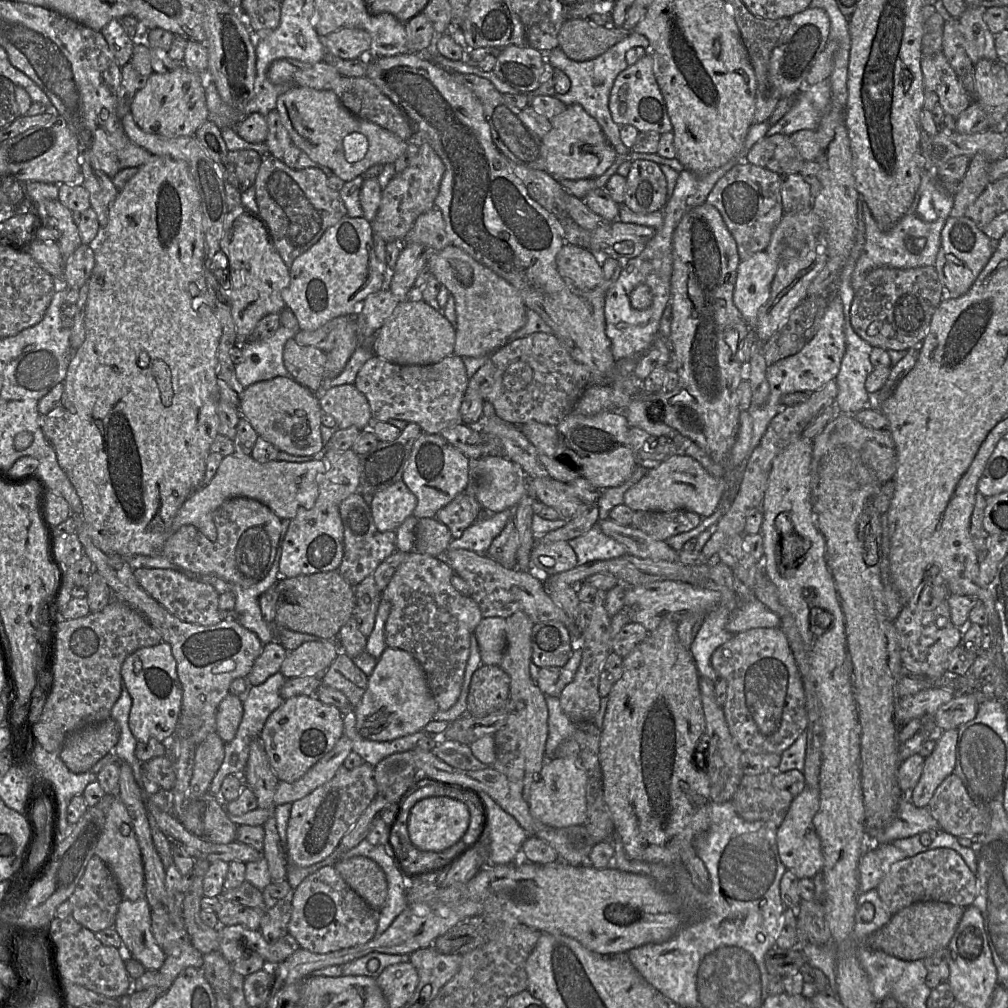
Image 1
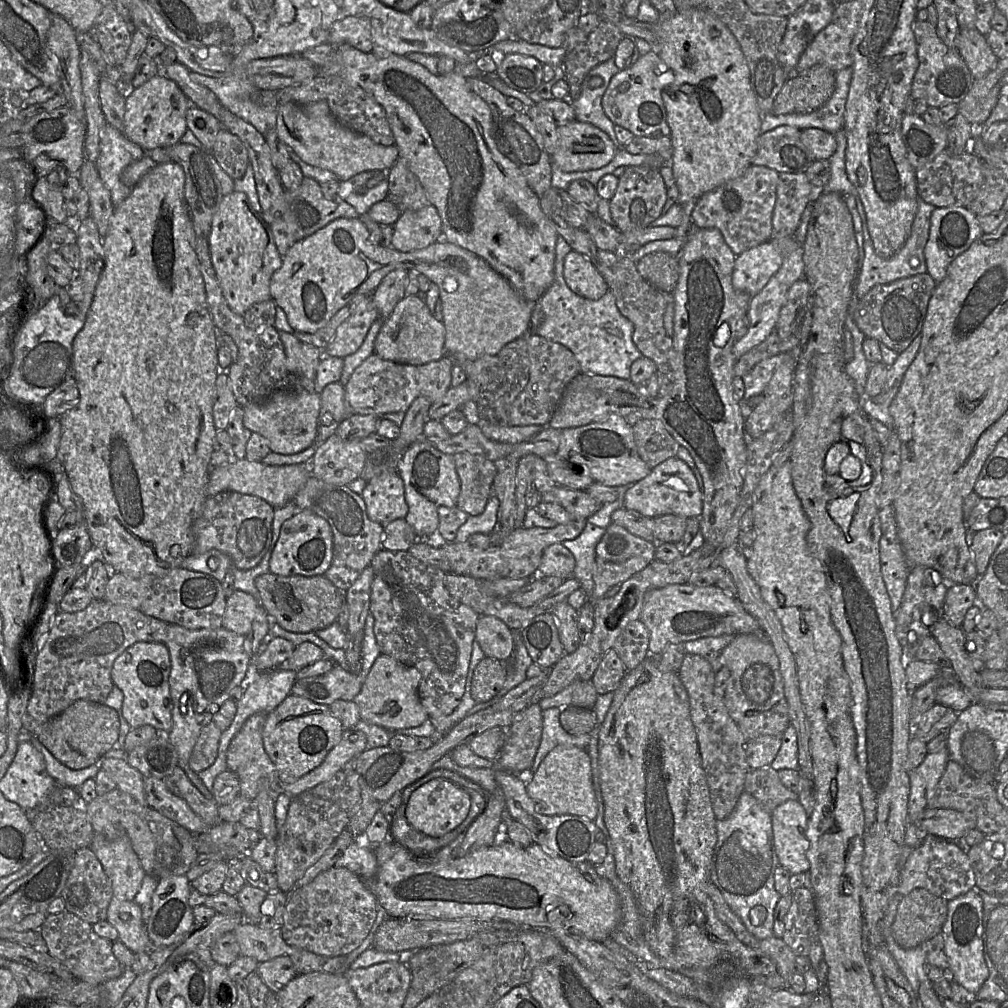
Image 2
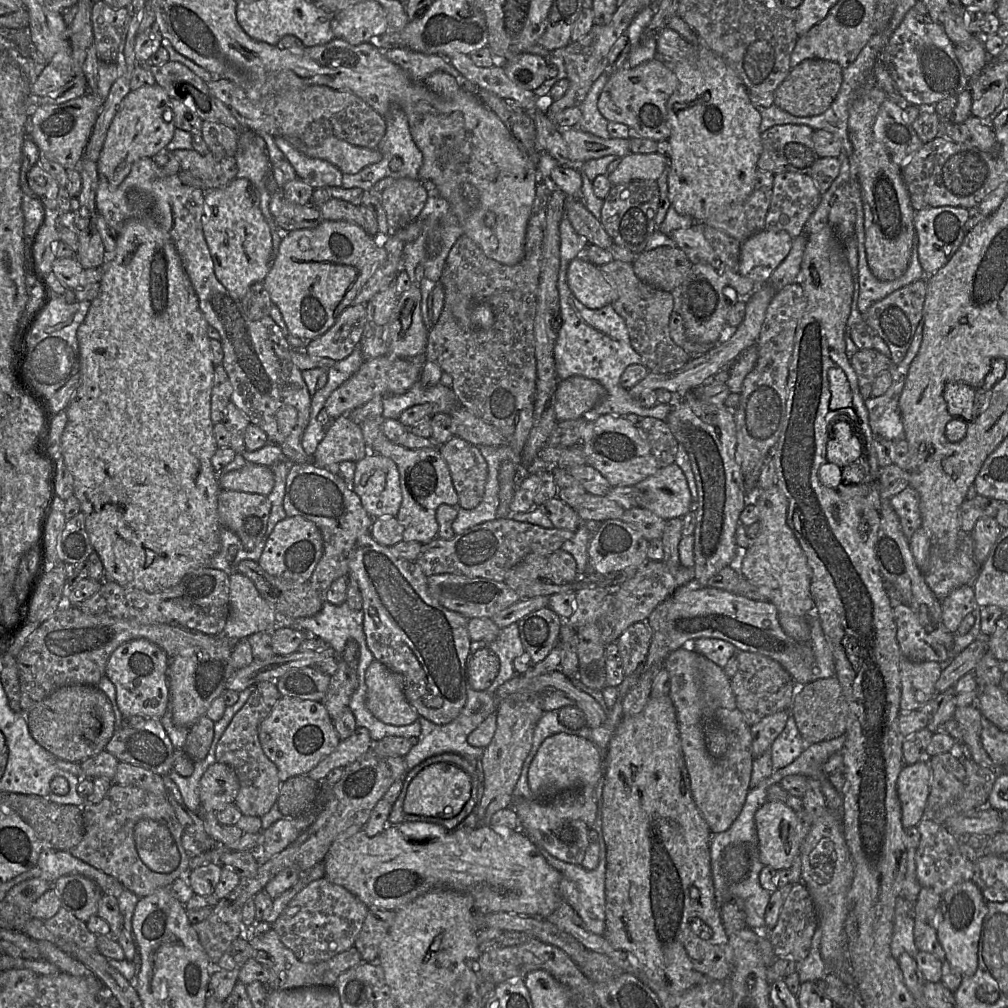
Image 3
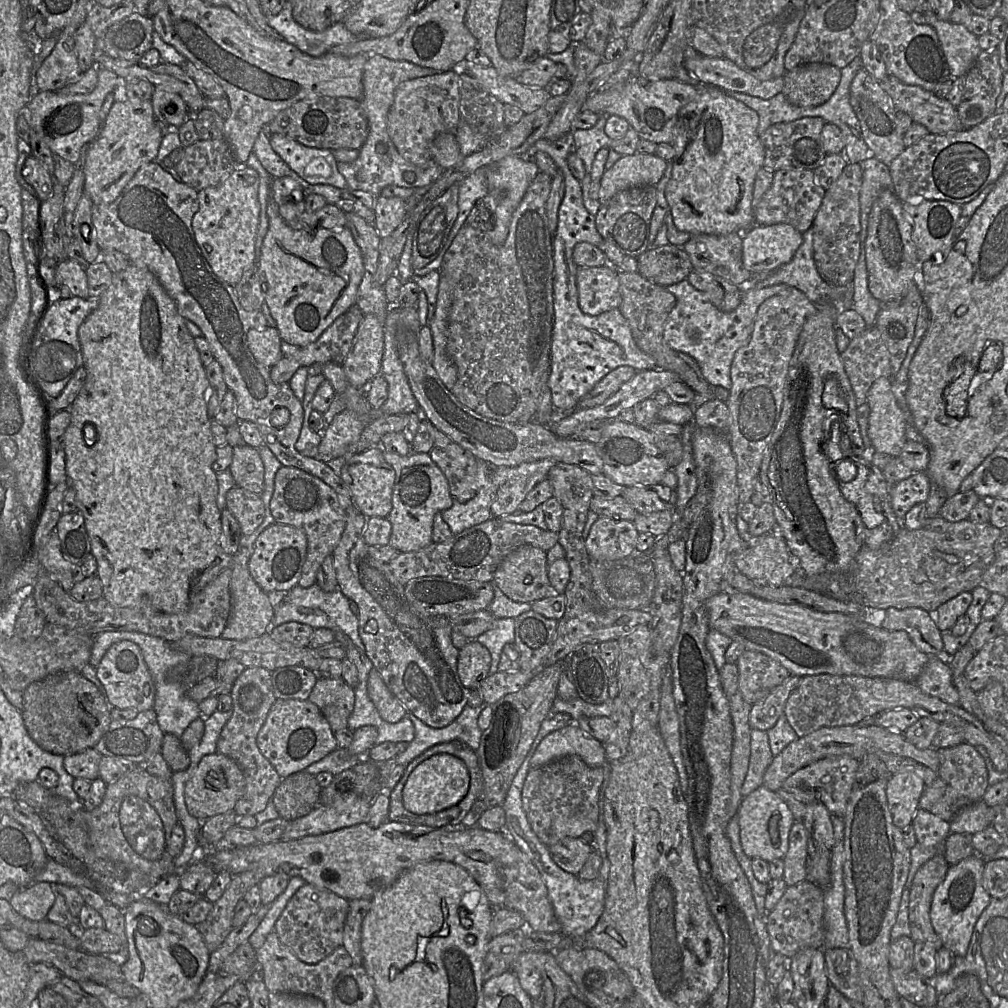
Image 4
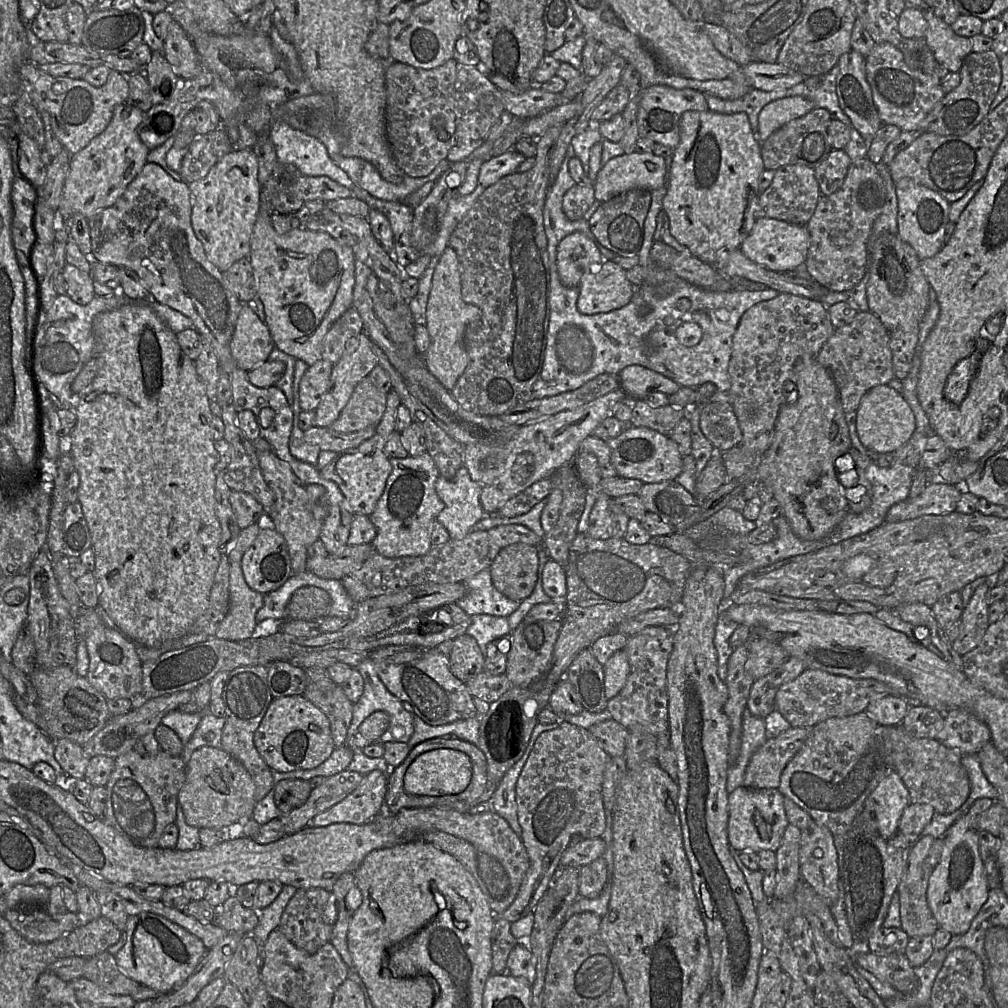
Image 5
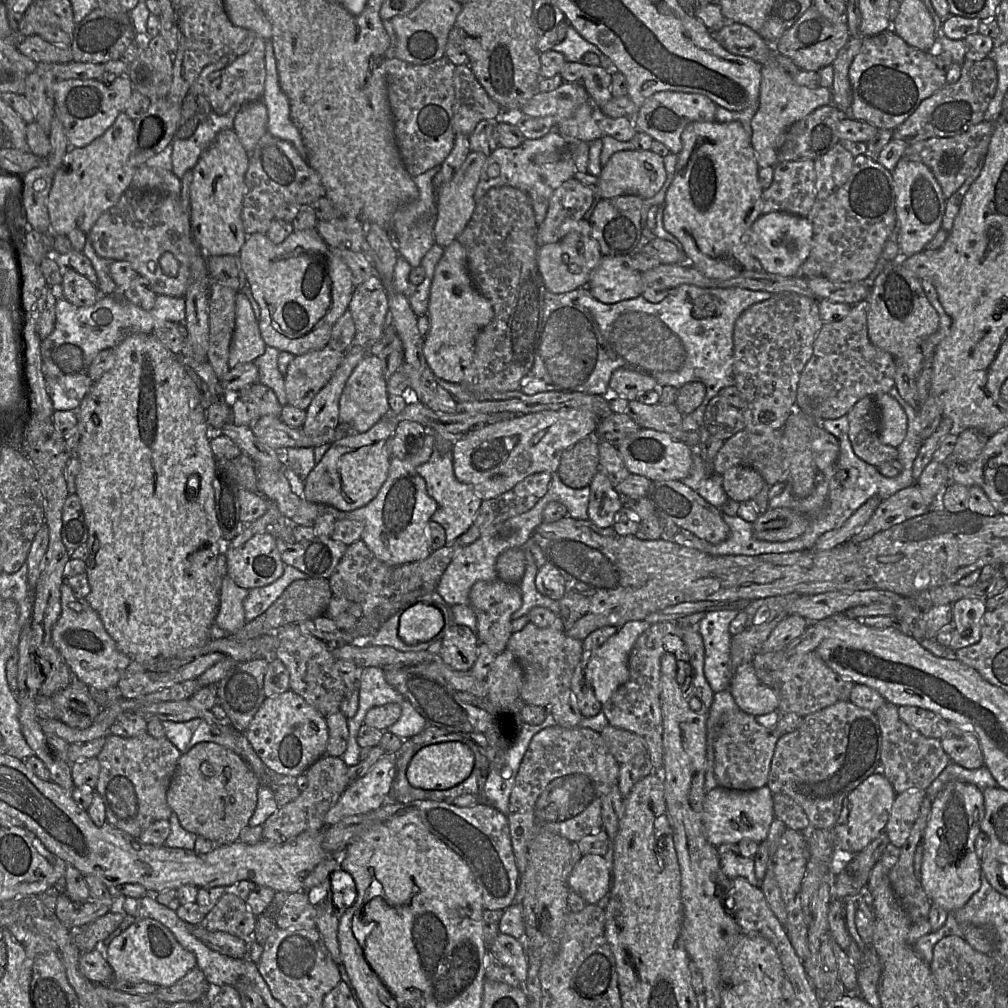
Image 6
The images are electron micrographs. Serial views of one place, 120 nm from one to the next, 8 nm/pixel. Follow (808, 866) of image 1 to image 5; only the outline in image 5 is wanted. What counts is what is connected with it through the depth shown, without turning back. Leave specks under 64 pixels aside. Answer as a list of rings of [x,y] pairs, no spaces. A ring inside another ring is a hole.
[[[738,787],[728,795],[728,812],[728,840],[732,848],[739,852],[776,852],[789,825],[784,808],[784,796],[778,789]]]

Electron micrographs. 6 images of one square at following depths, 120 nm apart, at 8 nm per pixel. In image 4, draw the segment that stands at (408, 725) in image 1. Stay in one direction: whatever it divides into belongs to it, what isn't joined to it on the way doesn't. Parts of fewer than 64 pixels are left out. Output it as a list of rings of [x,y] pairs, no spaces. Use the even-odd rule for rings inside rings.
[[[374,667],[368,675],[367,691],[372,703],[384,721],[396,723],[407,715],[406,708],[391,693]]]

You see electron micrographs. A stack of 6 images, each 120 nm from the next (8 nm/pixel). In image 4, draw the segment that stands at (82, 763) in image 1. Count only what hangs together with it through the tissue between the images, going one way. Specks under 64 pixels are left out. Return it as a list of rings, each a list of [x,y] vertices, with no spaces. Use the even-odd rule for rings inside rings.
[[[60,671],[35,681],[22,692],[24,704],[22,717],[29,736],[45,751],[62,756],[94,748],[107,732],[110,723],[110,706],[104,693],[79,672]]]

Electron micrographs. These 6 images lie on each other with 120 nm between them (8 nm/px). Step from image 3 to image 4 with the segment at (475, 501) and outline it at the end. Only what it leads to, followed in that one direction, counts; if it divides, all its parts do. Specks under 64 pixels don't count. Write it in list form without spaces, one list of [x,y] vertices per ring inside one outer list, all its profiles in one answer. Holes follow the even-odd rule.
[[[428,422],[428,428],[434,441],[429,455],[446,476],[452,497],[461,503],[469,501],[477,492],[478,459],[431,422]]]

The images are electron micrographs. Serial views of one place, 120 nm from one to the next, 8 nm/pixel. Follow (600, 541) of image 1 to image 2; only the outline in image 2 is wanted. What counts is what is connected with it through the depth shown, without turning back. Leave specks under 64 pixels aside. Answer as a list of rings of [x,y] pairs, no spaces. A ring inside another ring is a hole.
[[[587,522],[582,533],[577,538],[562,542],[562,545],[575,558],[575,569],[572,577],[580,583],[580,589],[588,596],[590,596],[594,588],[595,548],[604,533],[604,528]]]

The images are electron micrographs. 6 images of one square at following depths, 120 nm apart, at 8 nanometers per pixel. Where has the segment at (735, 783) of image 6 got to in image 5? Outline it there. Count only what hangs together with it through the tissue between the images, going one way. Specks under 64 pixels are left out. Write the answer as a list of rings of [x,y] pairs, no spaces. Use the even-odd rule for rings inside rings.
[[[790,727],[778,736],[767,739],[752,755],[742,787],[778,789],[784,768],[802,748],[810,731],[811,728]]]

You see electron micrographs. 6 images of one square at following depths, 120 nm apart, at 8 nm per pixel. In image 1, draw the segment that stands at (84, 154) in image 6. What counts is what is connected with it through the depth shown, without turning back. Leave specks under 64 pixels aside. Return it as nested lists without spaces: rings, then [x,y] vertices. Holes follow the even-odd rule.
[[[184,65],[166,73],[153,72],[145,85],[136,91],[130,113],[145,132],[166,137],[194,135],[208,119],[205,81],[205,75],[193,72]]]

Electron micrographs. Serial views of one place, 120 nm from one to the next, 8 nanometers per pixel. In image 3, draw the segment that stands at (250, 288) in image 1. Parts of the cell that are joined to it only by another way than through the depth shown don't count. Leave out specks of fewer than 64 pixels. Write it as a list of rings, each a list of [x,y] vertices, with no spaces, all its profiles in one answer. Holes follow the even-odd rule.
[[[234,178],[221,189],[204,191],[202,228],[216,278],[241,300],[254,283],[264,281],[273,263],[271,231],[259,208],[259,194],[251,182],[245,178]]]

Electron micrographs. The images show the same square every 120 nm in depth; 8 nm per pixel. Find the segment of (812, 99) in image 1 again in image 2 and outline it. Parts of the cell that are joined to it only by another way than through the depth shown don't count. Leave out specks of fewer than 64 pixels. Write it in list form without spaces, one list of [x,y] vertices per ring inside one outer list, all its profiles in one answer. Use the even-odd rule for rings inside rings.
[[[852,68],[835,72],[835,89],[828,101],[810,113],[775,115],[772,112],[762,115],[761,134],[778,126],[788,125],[800,130],[819,128],[835,135],[844,129],[845,105],[852,76]]]

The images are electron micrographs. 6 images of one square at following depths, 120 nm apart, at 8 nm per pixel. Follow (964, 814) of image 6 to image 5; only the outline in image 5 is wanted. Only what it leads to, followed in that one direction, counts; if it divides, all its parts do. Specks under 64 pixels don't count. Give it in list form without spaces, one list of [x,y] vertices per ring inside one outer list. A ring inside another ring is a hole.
[[[980,798],[973,802],[966,813],[961,815],[942,838],[943,847],[940,861],[933,870],[927,888],[928,906],[941,928],[952,936],[965,934],[972,920],[986,903],[988,885],[979,847],[979,832],[973,828],[978,815],[987,811],[996,800]]]

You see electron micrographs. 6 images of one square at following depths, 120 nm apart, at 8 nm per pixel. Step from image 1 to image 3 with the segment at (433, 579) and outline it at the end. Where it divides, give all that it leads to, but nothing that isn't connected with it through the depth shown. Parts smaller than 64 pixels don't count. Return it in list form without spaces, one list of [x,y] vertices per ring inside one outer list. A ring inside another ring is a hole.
[[[364,533],[358,537],[349,561],[348,578],[355,580],[361,592],[363,606],[363,630],[366,636],[366,642],[374,659],[384,664],[391,671],[399,673],[404,678],[404,695],[409,704],[417,713],[437,725],[448,724],[453,721],[461,712],[466,702],[466,661],[470,654],[471,639],[468,634],[469,620],[462,614],[451,611],[439,604],[428,591],[428,577],[424,574],[421,567],[415,561],[409,561],[399,558],[393,554],[391,547],[386,547],[377,543],[370,533]]]

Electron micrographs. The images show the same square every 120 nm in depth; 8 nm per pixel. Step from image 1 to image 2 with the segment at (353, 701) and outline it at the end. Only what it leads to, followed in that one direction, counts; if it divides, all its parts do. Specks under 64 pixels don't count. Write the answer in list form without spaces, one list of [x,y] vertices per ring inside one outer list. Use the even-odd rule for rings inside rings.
[[[334,664],[333,668],[323,675],[297,678],[291,687],[291,694],[329,706],[336,700],[353,701],[362,685],[358,674]]]

